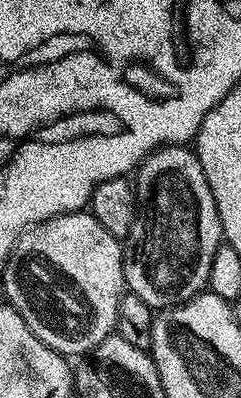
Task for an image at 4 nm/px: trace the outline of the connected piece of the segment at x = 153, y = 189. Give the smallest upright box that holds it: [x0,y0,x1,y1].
[122,145,223,311]

